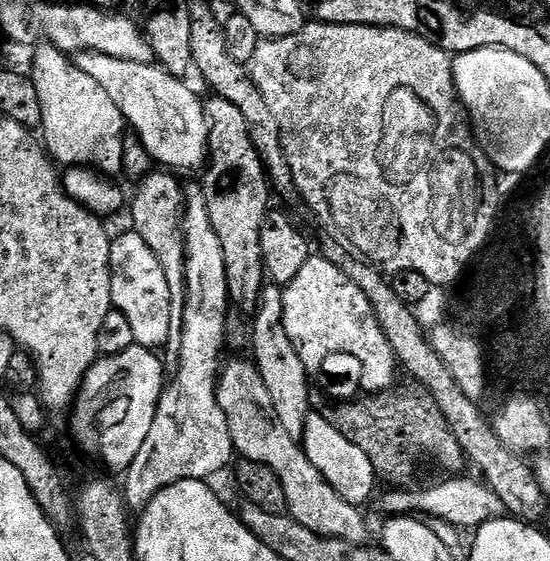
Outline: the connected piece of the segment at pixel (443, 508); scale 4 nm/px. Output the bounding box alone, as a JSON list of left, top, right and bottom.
[369,476,504,529]

